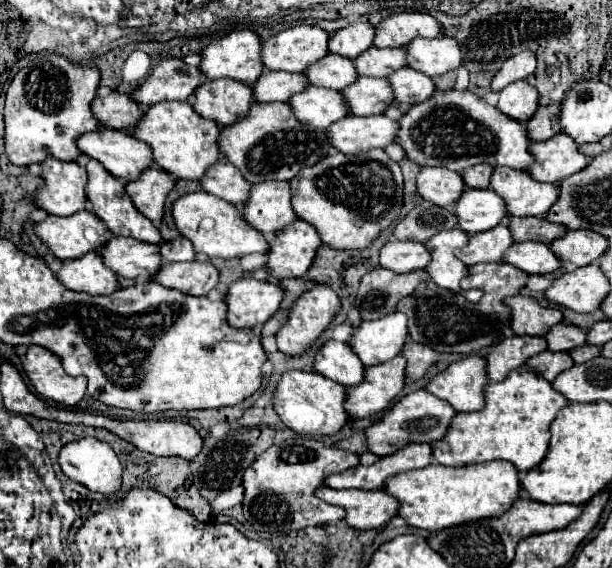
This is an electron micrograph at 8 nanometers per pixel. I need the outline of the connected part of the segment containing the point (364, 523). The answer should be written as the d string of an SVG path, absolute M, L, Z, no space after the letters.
M319 487L317 497L325 503L339 505L347 509L345 521L353 529L379 529L397 517L399 501L381 491L361 491L361 489L331 489Z

